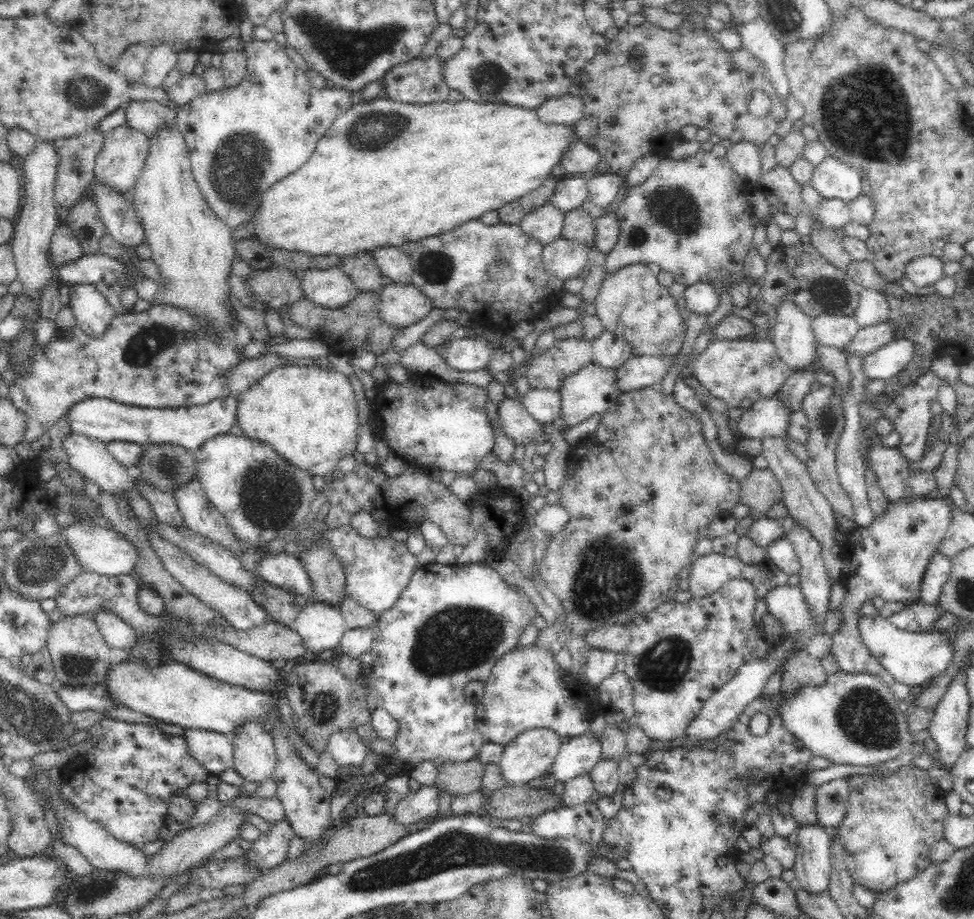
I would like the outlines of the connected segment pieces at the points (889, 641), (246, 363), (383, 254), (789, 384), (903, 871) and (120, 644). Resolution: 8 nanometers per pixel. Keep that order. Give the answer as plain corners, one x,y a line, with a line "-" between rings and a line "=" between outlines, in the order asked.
876,615
860,618
857,627
863,644
880,665
894,677
894,680
907,684
914,692
927,686
938,674
942,674
954,658
957,636
954,631
907,632
893,626
886,618
=
267,353
258,358
244,359
229,370
230,372
226,376
226,379
228,379
227,389
233,395
246,392
248,387
256,384
275,366
282,366
283,359
286,359
286,357
279,356
276,353
=
382,247
371,253
386,280
411,284
413,275
408,253
396,247
=
798,370
787,378
776,395
787,406
787,410
793,413
801,409
804,396
813,385
816,385
813,370
=
909,764
901,766
897,772
883,775
855,774
848,776
848,789
848,808
844,820
838,826
838,833
847,852
845,864
855,884
877,893
886,892
896,884
914,878
929,866
930,849
938,840
945,838
943,826
949,810
944,803
943,790
930,782
927,770
=
101,611
91,618
95,621
100,635
110,650
120,649
126,653
132,653
137,648
136,632
122,619
118,619
118,615
110,611

